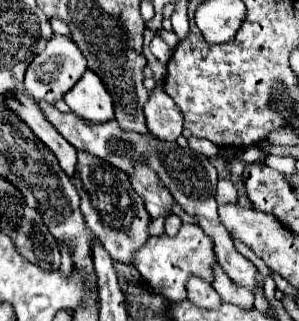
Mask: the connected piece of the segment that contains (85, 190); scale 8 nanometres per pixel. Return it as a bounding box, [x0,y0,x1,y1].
[72,150,150,266]

